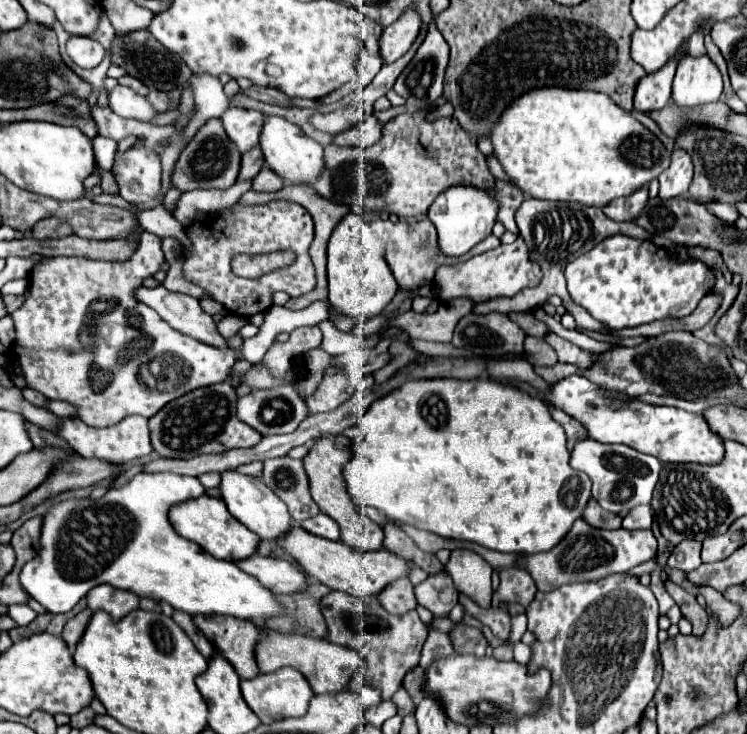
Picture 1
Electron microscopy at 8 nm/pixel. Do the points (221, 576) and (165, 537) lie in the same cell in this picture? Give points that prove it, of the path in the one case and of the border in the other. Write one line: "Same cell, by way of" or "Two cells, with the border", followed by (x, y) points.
Same cell, by way of (190, 555)

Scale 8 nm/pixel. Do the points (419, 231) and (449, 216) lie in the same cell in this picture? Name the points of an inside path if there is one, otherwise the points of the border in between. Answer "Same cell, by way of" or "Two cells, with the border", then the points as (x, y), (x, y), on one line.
Two cells, with the border (426, 216), (437, 228), (439, 249), (446, 256), (466, 255), (466, 252), (469, 252), (478, 242), (492, 234)

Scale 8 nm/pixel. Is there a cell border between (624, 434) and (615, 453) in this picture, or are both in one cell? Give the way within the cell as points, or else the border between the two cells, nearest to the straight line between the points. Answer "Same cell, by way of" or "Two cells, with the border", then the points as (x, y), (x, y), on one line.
Two cells, with the border (588, 439), (602, 444), (623, 444), (644, 454), (655, 456), (661, 463)

